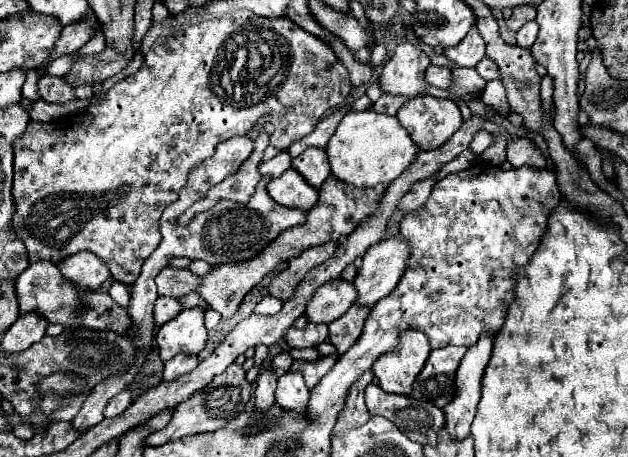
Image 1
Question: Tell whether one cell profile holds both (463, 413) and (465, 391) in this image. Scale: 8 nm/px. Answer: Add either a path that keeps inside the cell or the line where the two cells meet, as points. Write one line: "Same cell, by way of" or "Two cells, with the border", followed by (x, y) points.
Same cell, by way of (461, 401)

